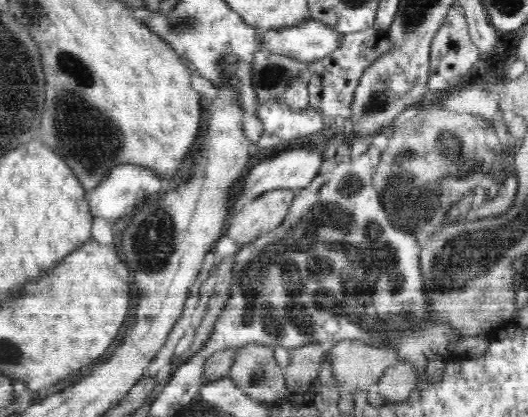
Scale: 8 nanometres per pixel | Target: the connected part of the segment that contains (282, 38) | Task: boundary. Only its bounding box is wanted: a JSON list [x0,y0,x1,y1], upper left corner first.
[261,18,343,63]

